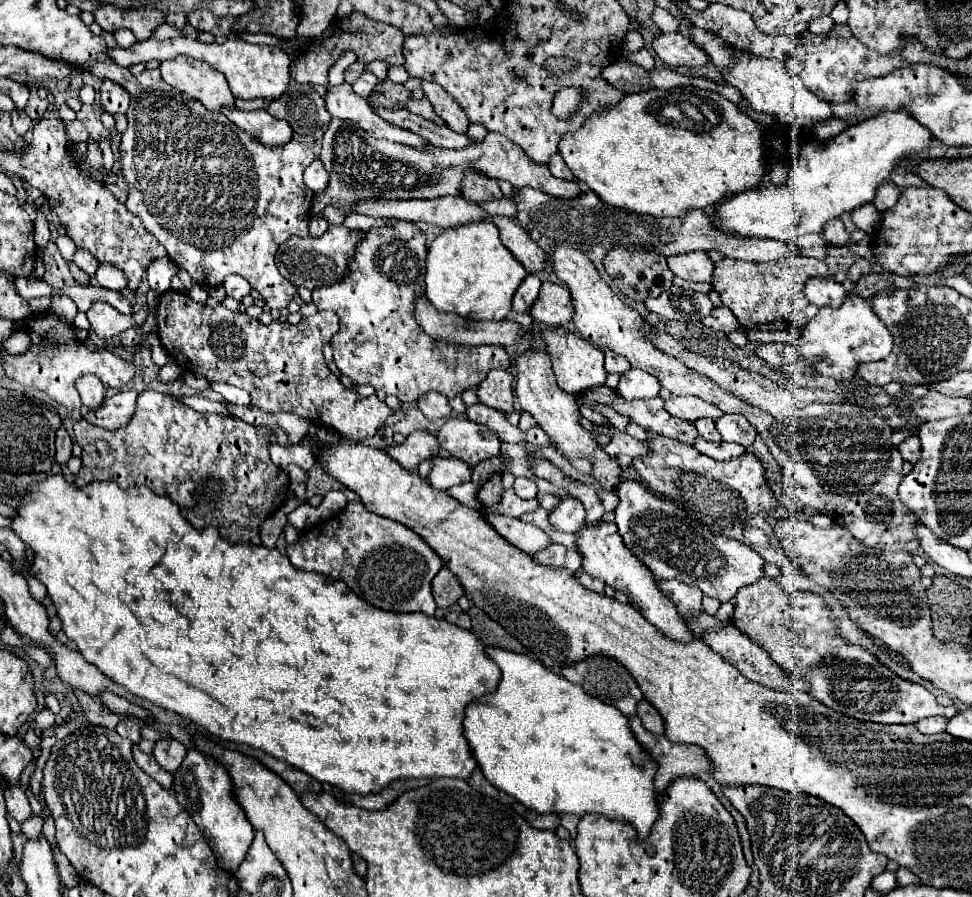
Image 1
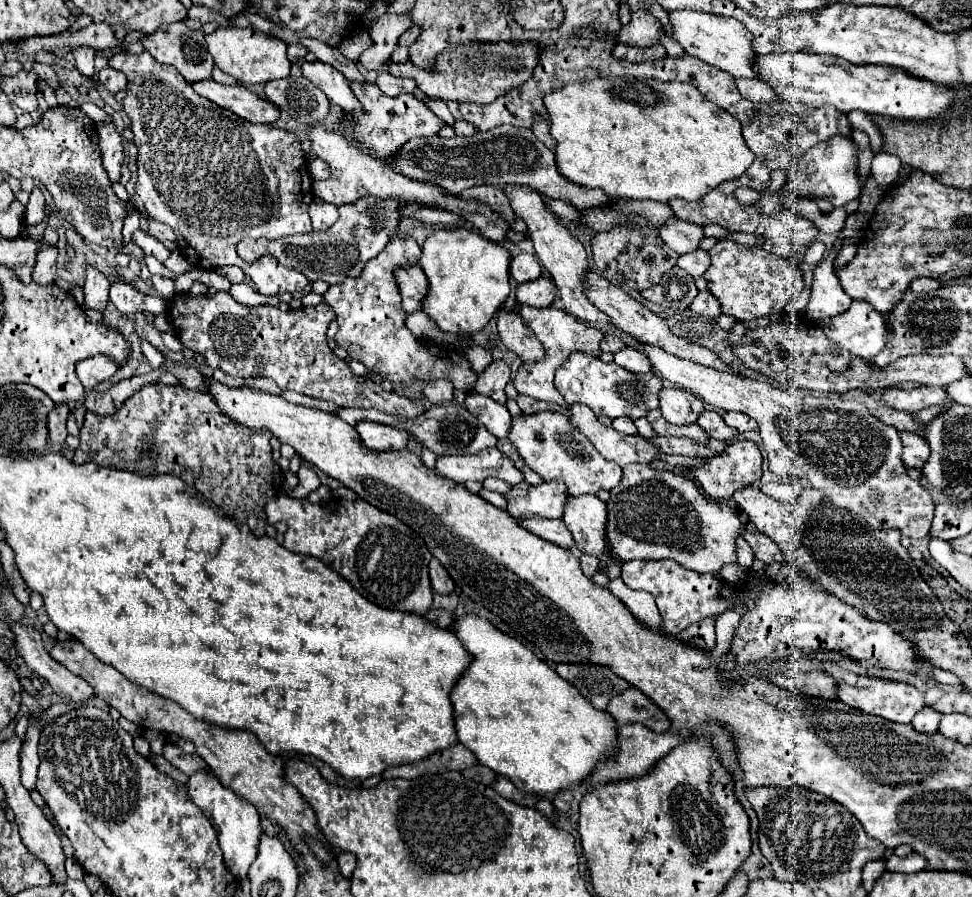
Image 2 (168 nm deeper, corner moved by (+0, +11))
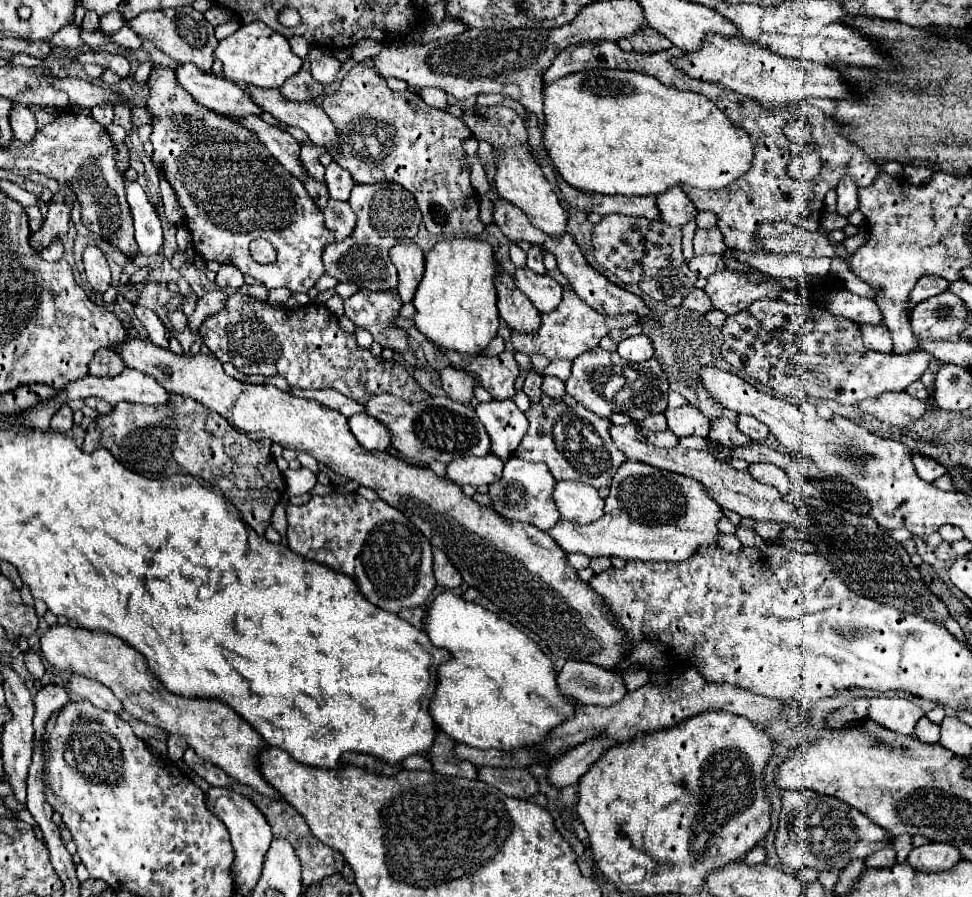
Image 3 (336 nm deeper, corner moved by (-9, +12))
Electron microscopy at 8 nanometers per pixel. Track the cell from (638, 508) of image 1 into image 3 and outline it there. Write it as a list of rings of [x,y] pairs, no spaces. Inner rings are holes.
[[[624,462],[612,478],[604,516],[590,524],[560,520],[548,534],[566,552],[582,552],[590,558],[608,556],[622,560],[684,562],[702,546],[716,546],[718,520],[724,510],[694,478],[652,468],[640,462]]]

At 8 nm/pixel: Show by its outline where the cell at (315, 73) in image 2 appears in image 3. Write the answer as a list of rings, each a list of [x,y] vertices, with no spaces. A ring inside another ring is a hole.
[[[312,48],[310,54],[308,54],[308,60],[310,60],[310,72],[312,72],[312,78],[314,78],[316,82],[320,82],[322,86],[330,86],[330,84],[334,84],[336,74],[338,74],[340,68],[342,68],[342,64],[340,64],[334,56],[320,54],[318,48]]]

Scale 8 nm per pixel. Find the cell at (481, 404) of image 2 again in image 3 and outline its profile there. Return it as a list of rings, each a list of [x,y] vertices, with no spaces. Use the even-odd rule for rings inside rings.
[[[490,400],[478,404],[476,414],[490,434],[490,452],[502,460],[508,460],[514,454],[518,442],[526,436],[528,422],[524,412],[520,412],[512,400]]]

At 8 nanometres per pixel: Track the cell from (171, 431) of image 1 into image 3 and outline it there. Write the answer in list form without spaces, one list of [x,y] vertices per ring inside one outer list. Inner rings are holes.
[[[170,394],[166,406],[118,402],[110,414],[96,416],[90,422],[82,450],[92,454],[94,448],[106,448],[124,468],[146,478],[168,478],[184,472],[204,476],[204,480],[218,486],[224,498],[238,508],[246,524],[258,534],[264,534],[270,526],[270,516],[286,490],[282,472],[270,454],[270,446],[272,442],[246,438],[246,434],[234,430],[220,414],[214,414],[214,410],[200,402]]]

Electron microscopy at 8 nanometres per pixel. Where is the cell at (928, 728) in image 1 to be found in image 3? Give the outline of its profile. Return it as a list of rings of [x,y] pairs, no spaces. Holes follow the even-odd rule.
[[[926,716],[916,724],[916,732],[914,732],[916,738],[920,738],[922,742],[938,742],[938,724],[930,722]]]

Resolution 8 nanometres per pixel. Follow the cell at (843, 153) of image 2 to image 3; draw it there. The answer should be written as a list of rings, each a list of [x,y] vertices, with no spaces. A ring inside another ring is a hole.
[[[850,176],[842,178],[838,182],[836,194],[838,194],[838,214],[848,216],[858,208],[858,184],[854,182],[854,178]]]

